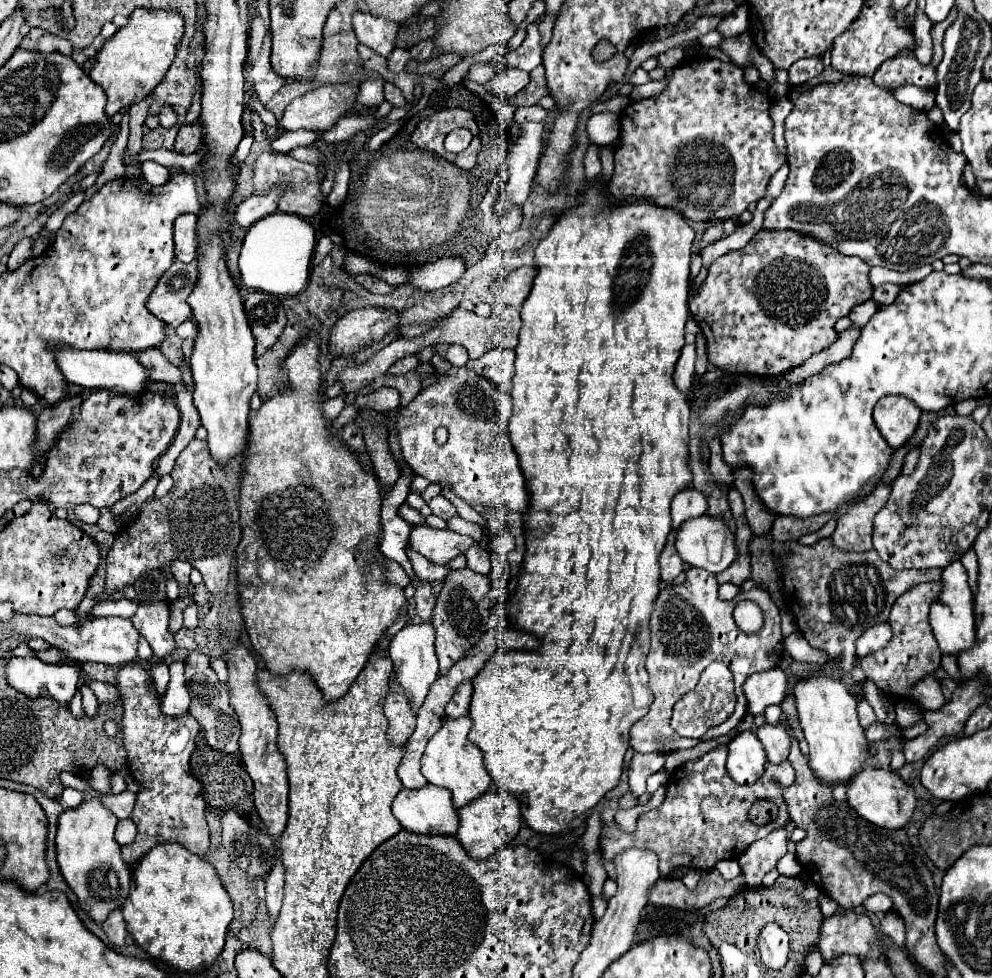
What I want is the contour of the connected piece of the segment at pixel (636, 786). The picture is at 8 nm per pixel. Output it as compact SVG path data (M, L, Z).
M636 753L628 767L630 777L630 793L642 795L646 791L646 777L664 769L664 755L662 753Z

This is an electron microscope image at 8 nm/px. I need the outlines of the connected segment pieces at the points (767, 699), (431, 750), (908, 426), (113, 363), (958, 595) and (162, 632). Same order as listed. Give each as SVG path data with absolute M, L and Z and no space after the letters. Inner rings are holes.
M780 667L752 673L744 681L744 693L748 699L748 711L752 715L762 715L768 705L782 703L786 695L786 675Z
M470 715L458 719L446 719L440 731L428 741L424 757L422 757L422 775L438 787L446 787L452 793L454 807L464 807L484 791L492 787L492 777L484 767L482 751L468 741L470 733Z
M900 395L882 397L874 407L874 421L892 449L900 449L914 435L920 415L918 405Z
M60 347L56 351L58 367L62 369L66 381L86 389L106 389L120 395L138 395L148 389L150 375L146 367L132 353L112 353L112 351L76 351L70 347Z
M952 561L942 571L944 589L940 599L930 609L930 625L934 631L934 637L938 641L938 647L942 655L958 655L962 651L968 651L974 647L976 641L976 617L974 617L974 605L972 605L972 593L966 583L966 569L960 561Z
M166 601L140 605L138 613L132 617L132 623L140 631L140 635L146 637L156 659L168 657L176 647L174 633L170 633L168 629L168 619L170 619L170 613L168 613Z

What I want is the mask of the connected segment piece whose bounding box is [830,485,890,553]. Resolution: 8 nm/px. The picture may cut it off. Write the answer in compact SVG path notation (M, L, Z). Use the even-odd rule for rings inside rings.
M880 485L866 499L856 503L838 519L836 531L832 533L832 543L842 551L870 551L872 549L872 521L874 515L886 505L890 495L888 485Z

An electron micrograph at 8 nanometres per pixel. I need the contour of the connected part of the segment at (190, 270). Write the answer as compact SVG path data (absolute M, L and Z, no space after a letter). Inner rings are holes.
M198 259L192 263L174 261L172 267L162 275L156 289L150 295L148 309L170 327L178 327L186 319L192 319L188 295L194 291L198 281Z

